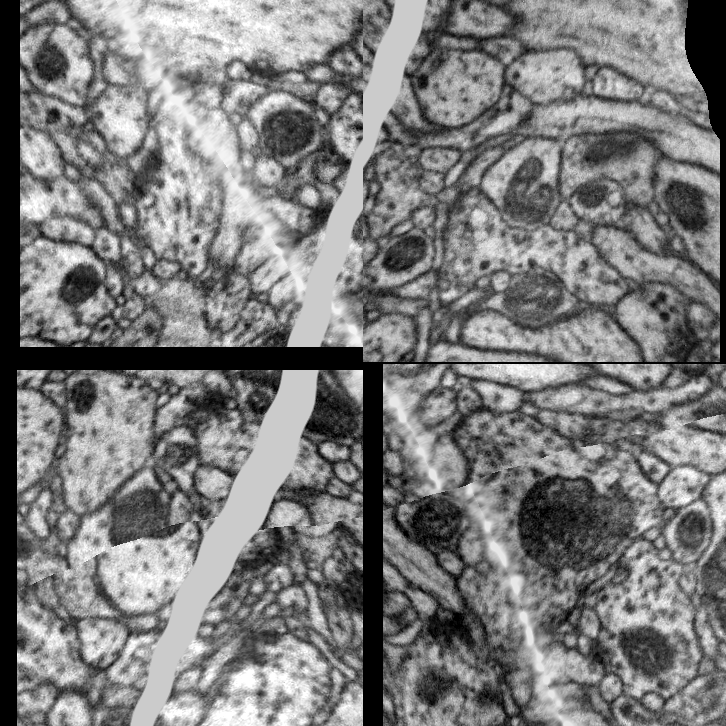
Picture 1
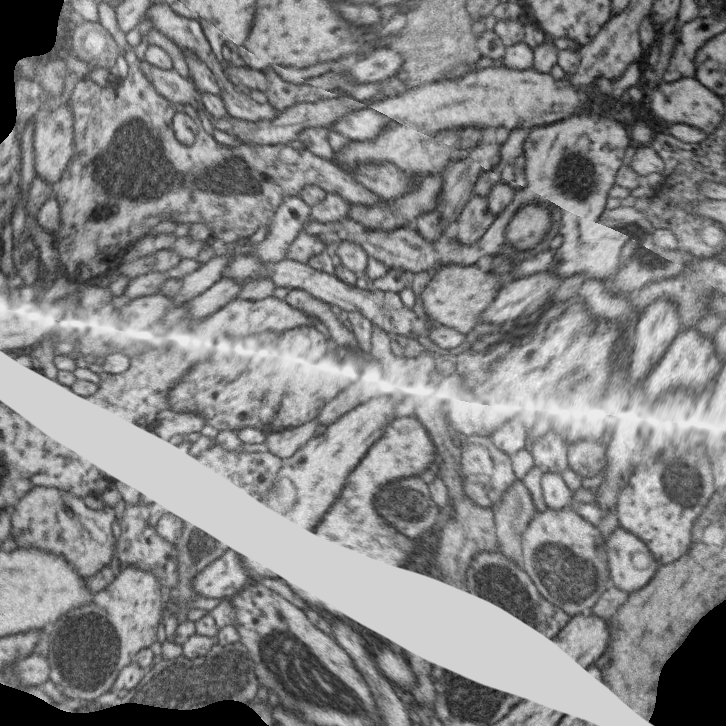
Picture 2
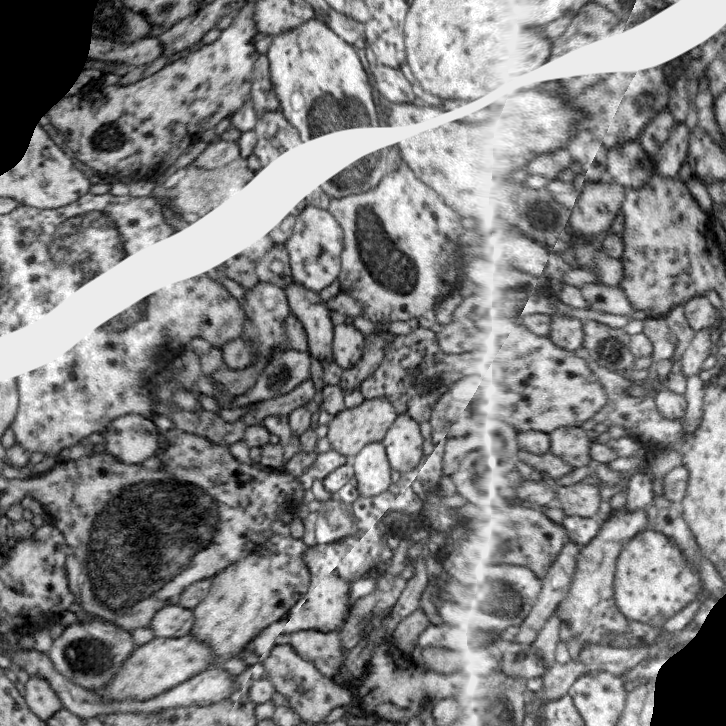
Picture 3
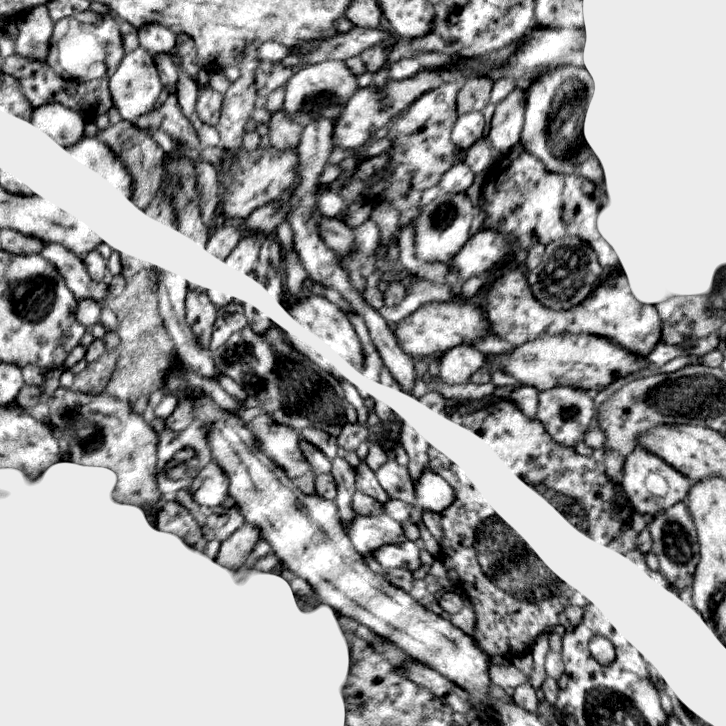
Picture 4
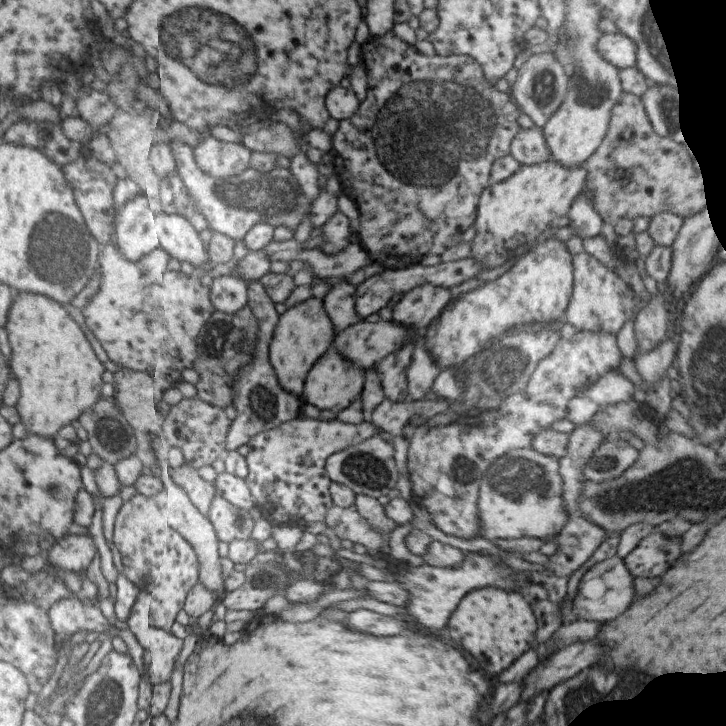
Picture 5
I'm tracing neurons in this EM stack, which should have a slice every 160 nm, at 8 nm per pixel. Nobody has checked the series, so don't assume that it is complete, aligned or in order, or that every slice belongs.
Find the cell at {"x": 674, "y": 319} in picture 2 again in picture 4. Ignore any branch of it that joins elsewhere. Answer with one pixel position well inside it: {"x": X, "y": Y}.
{"x": 317, "y": 91}

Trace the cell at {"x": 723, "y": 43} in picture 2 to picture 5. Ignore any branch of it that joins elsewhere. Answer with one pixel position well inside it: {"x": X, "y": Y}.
{"x": 108, "y": 704}

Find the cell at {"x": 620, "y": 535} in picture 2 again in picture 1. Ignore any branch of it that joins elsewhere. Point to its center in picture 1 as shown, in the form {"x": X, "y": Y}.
{"x": 545, "y": 78}

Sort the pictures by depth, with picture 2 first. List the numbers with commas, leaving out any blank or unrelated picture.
2, 4, 1, 5, 3

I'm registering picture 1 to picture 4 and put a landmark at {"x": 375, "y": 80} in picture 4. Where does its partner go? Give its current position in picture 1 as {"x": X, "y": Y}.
{"x": 338, "y": 112}

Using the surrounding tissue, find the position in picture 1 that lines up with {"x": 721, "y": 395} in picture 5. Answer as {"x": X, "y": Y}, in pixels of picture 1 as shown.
{"x": 715, "y": 212}

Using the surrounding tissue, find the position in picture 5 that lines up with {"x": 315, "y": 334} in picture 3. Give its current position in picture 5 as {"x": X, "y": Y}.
{"x": 218, "y": 260}

